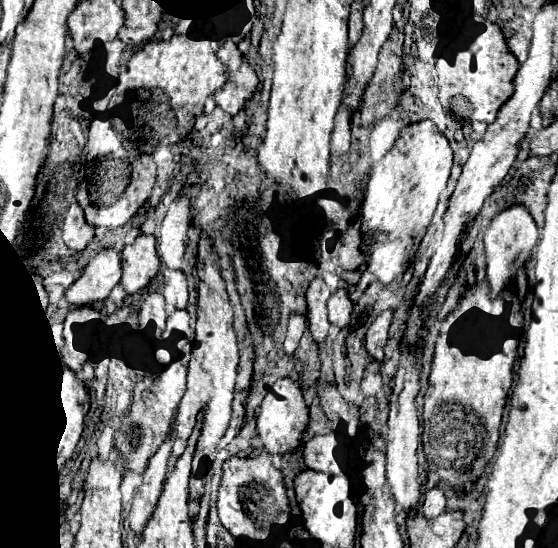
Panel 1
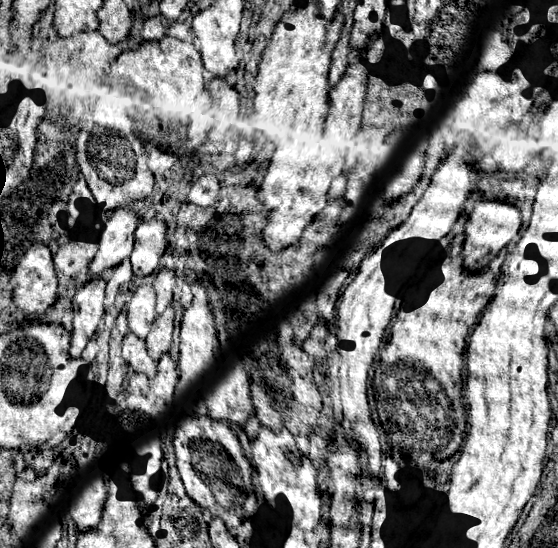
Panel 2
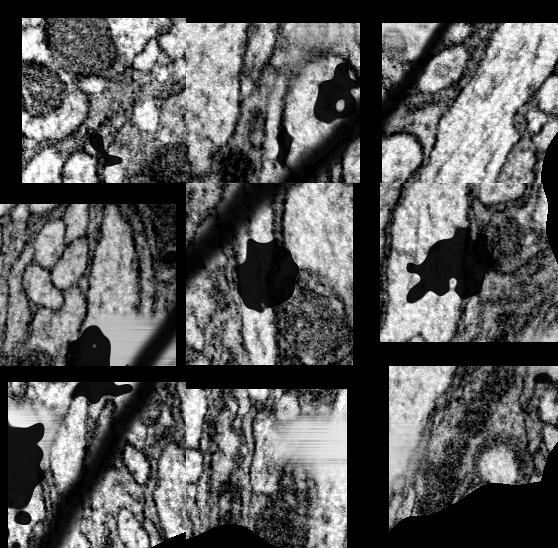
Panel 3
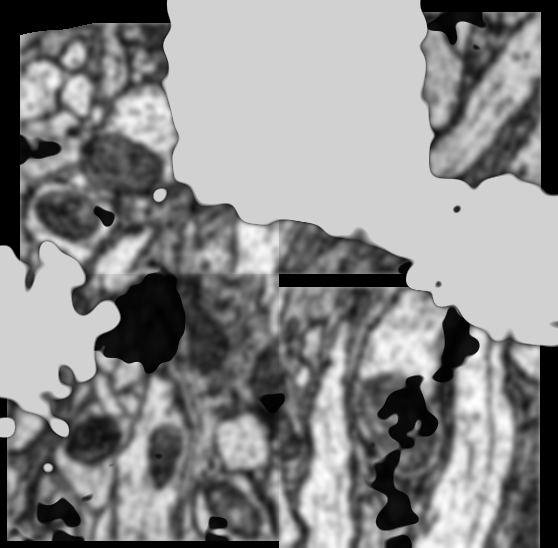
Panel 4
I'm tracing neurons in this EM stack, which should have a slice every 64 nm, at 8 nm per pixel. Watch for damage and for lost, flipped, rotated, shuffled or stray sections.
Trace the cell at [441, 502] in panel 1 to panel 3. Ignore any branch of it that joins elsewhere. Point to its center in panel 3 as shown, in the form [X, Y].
[287, 411]

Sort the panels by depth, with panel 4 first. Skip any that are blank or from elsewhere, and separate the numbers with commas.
4, 2, 3, 1

